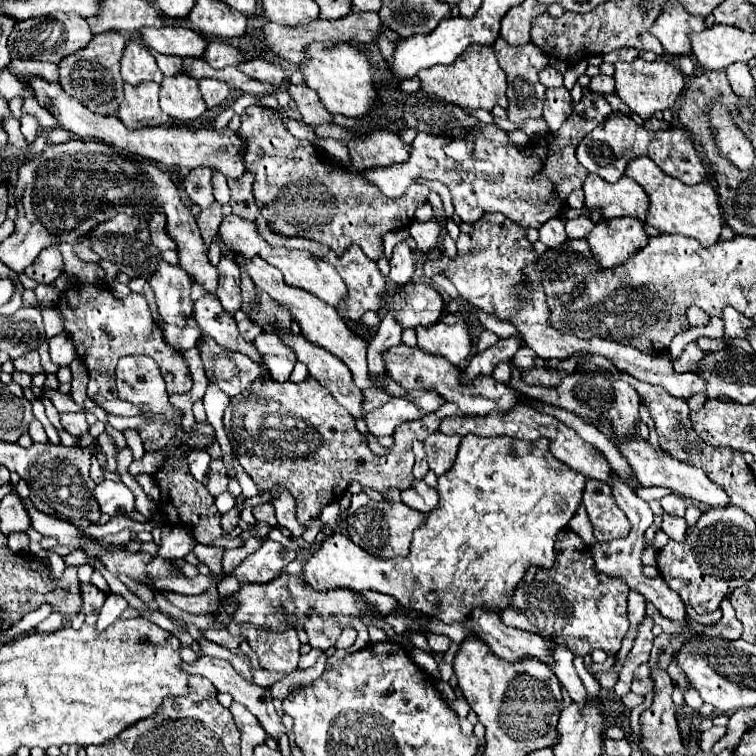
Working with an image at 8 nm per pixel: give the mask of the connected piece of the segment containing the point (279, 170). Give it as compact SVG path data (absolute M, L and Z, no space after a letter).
M247 107L237 135L245 145L245 169L255 175L255 203L275 235L307 237L337 253L357 243L369 259L377 259L383 255L381 237L387 231L407 229L413 223L415 209L429 201L431 189L423 183L411 185L399 199L389 199L377 187L365 183L359 173L331 171L323 165L323 155L309 141L293 137L273 109Z

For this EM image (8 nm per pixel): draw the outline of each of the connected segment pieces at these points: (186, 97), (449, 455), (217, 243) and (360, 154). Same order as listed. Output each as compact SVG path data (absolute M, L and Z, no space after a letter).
M187 75L165 77L161 83L161 109L179 121L193 121L203 115L205 101L195 79Z
M433 433L425 439L427 461L437 477L451 469L459 443L461 443L459 435L443 435L443 433Z
M215 235L215 239L209 243L209 259L211 259L211 263L213 263L213 265L217 265L223 256L225 256L226 252L229 251L222 243L219 235Z
M385 129L371 131L365 137L353 139L351 143L347 143L347 147L354 172L375 165L401 163L409 155L409 145L403 145L399 135Z

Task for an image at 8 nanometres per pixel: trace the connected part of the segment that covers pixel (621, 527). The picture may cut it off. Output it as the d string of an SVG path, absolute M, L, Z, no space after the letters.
M587 481L583 491L583 505L589 513L589 521L593 523L593 535L599 543L629 535L629 519L617 507L611 495L611 487L603 485L603 481Z

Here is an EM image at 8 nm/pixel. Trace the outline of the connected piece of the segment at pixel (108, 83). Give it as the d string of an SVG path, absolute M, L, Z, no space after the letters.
M107 31L103 35L95 35L87 49L79 49L71 57L63 57L59 61L59 83L63 91L75 99L79 99L89 111L99 115L115 115L123 101L123 83L119 75L119 61L125 47L125 37L119 31Z

